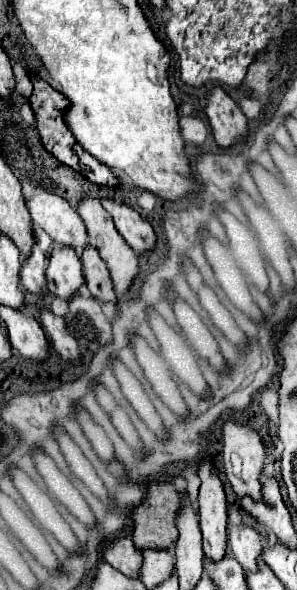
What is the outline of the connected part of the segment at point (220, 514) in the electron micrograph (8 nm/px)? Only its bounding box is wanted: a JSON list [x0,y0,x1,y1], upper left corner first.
[198,460,228,562]

